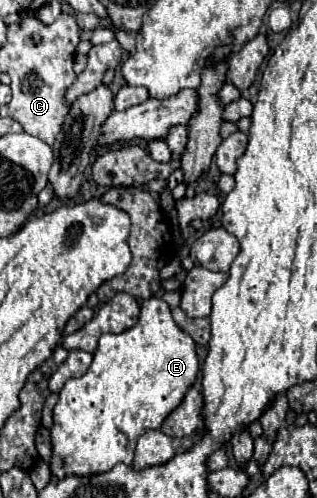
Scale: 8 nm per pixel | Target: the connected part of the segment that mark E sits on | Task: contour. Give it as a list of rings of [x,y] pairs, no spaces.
[[[161,297],[143,301],[137,323],[117,335],[101,335],[99,347],[93,353],[93,363],[83,377],[69,379],[59,393],[59,401],[53,409],[53,457],[49,461],[51,475],[65,477],[67,473],[91,475],[109,471],[115,463],[133,463],[135,443],[147,429],[159,429],[163,419],[179,407],[187,389],[195,383],[199,373],[197,345],[189,333],[175,325],[169,305]]]

